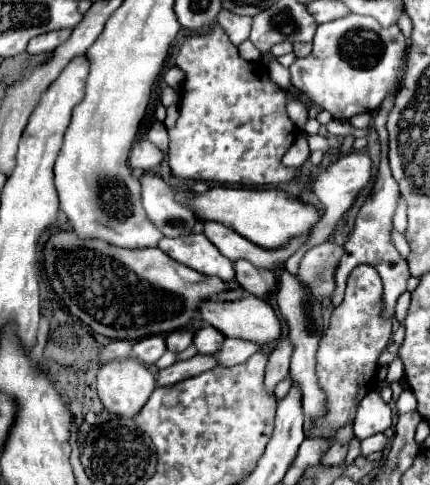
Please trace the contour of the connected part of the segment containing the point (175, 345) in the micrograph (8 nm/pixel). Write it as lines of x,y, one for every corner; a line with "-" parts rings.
189,329
171,331
171,333
167,335
167,349
179,353
179,351
187,349
187,347
193,343
193,337
195,337
195,335
193,335
193,331
189,331

